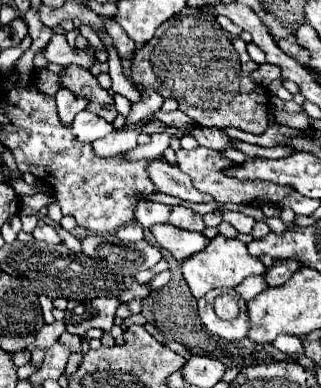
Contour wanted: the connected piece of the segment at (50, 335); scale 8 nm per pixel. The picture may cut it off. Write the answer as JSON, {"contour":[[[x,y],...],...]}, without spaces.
{"contour":[[[55,321],[53,325],[45,325],[43,331],[37,333],[37,339],[35,339],[33,347],[29,347],[29,349],[33,351],[35,347],[51,347],[59,339],[59,335],[63,331],[65,331],[65,323],[63,321]]]}

